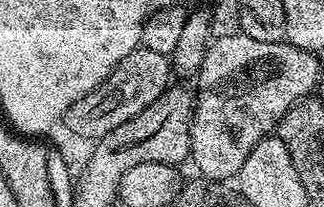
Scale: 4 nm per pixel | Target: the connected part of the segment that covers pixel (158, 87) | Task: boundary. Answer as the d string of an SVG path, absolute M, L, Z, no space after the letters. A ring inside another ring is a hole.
M142 47L134 49L132 53L125 55L125 59L121 59L119 66L97 88L89 91L89 95L77 99L73 107L69 107L65 124L73 135L84 137L94 143L100 137L109 135L113 127L129 123L133 115L141 115L141 111L145 111L145 107L153 103L153 99L160 97L172 81L168 54L149 51Z

